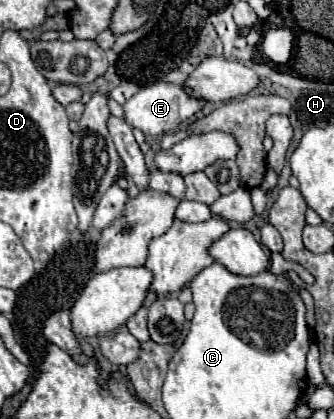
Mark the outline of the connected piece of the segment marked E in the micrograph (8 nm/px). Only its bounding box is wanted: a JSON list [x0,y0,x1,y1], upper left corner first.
[122,82,206,136]

